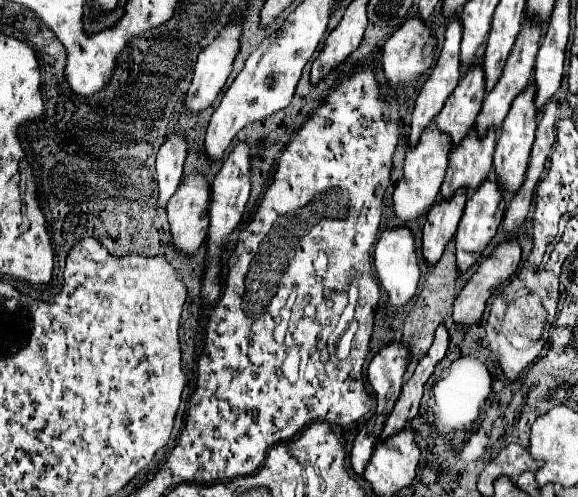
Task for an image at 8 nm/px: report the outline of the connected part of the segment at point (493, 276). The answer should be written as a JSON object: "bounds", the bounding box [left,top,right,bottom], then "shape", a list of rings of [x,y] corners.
{"bounds":[453,239,521,329],"shape":[[[515,239],[497,243],[495,249],[493,249],[493,253],[491,253],[485,261],[479,263],[477,271],[473,273],[473,277],[465,283],[465,287],[463,287],[461,293],[457,295],[455,305],[453,305],[453,319],[455,319],[457,323],[461,323],[465,329],[467,329],[469,325],[477,323],[477,321],[481,319],[481,315],[483,315],[483,309],[485,309],[487,299],[493,295],[493,291],[495,291],[499,285],[503,285],[503,283],[515,273],[519,261],[521,261],[521,245],[519,245]]]}

